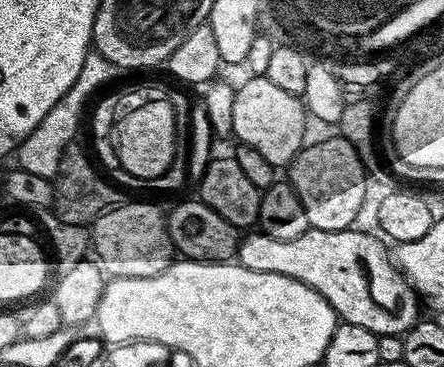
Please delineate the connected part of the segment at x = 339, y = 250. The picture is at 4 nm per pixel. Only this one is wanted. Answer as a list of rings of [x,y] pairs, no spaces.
[[[311,227],[295,239],[271,239],[271,235],[260,231],[246,233],[249,234],[244,234],[237,246],[236,264],[247,267],[247,271],[287,275],[287,279],[307,283],[307,287],[319,291],[331,303],[344,324],[367,327],[367,331],[383,337],[404,335],[417,324],[417,291],[391,267],[391,253],[385,250],[384,240],[376,241],[371,234],[360,233],[357,227],[339,231]]]

